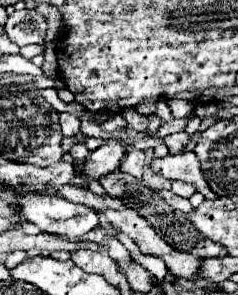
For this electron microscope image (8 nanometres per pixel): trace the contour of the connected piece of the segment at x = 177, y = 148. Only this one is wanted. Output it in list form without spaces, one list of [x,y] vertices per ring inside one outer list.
[[[175,132],[175,134],[165,136],[165,144],[167,144],[169,152],[173,152],[173,154],[185,150],[187,142],[189,142],[189,134],[187,132]]]

